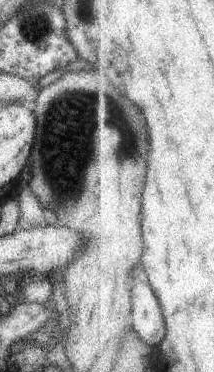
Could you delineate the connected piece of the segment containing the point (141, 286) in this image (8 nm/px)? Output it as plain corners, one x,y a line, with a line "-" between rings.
142,275
134,287
133,326
154,348
167,339
168,323
164,307
153,284

